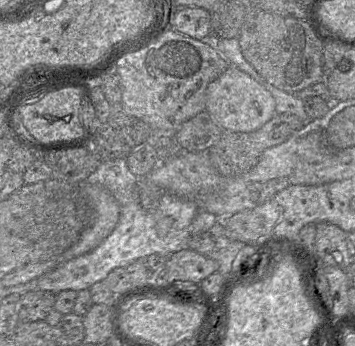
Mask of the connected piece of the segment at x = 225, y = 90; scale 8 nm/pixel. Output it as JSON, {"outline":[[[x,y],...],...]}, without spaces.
{"outline":[[[230,65],[207,86],[205,111],[224,131],[252,132],[261,128],[276,114],[276,102],[263,85],[249,74]]]}

